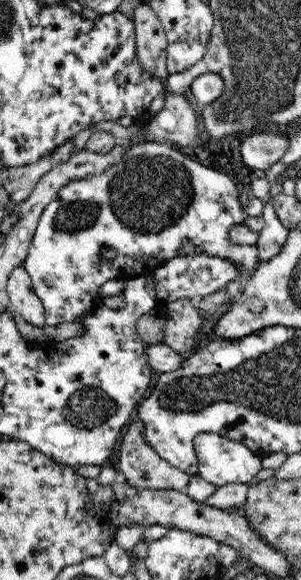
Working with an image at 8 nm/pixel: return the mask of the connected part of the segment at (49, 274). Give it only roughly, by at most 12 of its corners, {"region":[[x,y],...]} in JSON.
{"region":[[131,143],[45,206],[22,267],[47,326],[180,248],[257,269],[230,241],[235,183]]}

